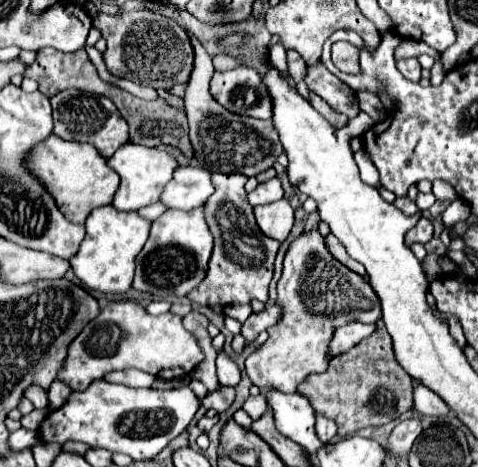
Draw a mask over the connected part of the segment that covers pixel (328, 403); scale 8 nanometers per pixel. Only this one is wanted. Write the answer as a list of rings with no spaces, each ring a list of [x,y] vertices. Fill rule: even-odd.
[[[375,330],[349,352],[335,356],[323,374],[309,374],[299,384],[299,394],[313,404],[317,414],[335,420],[341,438],[367,426],[387,424],[413,408],[413,380],[397,364],[387,330]]]

